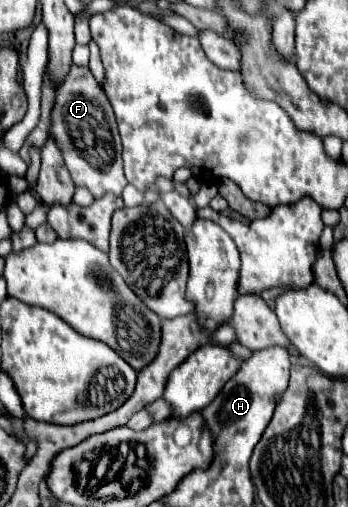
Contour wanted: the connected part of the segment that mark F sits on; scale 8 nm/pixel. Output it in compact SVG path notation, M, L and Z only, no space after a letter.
M71 64L67 76L57 86L57 98L49 120L49 138L59 146L75 186L85 186L93 198L101 198L107 192L121 196L127 186L121 160L121 138L109 98L89 68Z

